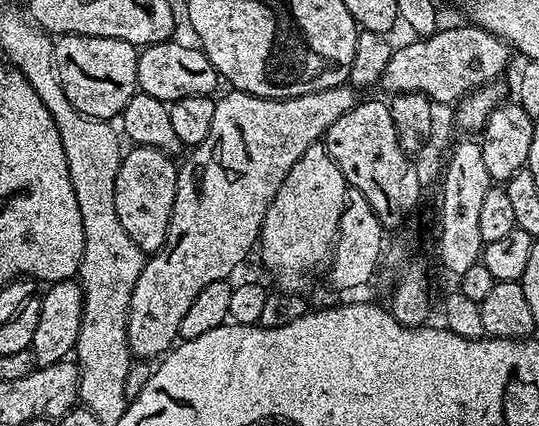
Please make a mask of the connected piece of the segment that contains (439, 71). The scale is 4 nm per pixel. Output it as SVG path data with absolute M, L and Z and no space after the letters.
M463 22L457 28L441 27L432 36L423 38L412 38L409 44L404 44L395 49L386 62L386 70L382 74L379 87L385 88L388 94L398 92L421 92L432 99L433 105L440 104L455 105L471 94L475 88L481 88L483 84L491 84L501 79L500 75L508 68L508 52L510 46L502 38L482 30L471 22Z

